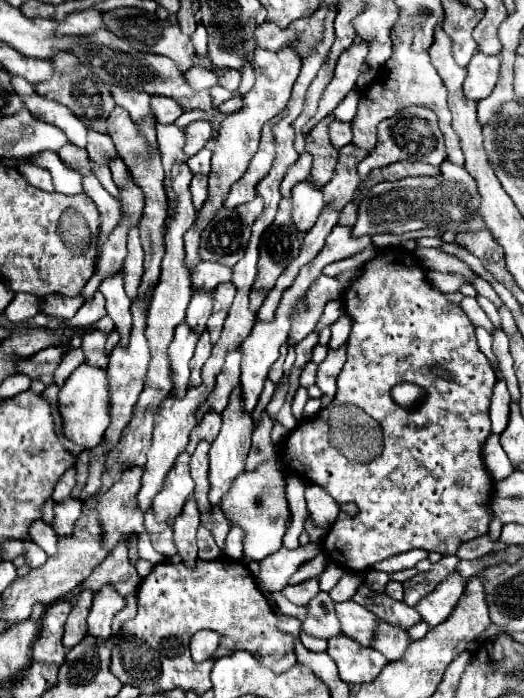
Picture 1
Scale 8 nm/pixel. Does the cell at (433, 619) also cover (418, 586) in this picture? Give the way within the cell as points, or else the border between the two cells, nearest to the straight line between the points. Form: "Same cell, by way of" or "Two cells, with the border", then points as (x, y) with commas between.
Two cells, with the border (415, 607), (424, 596), (432, 593), (438, 584), (441, 584), (452, 572), (456, 571)

